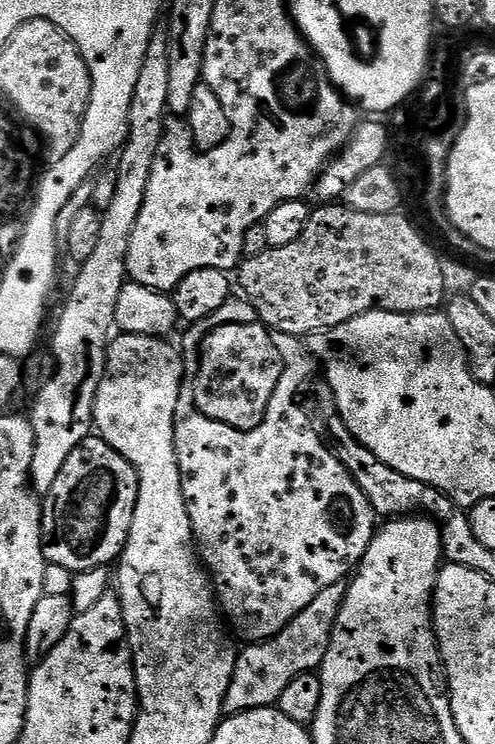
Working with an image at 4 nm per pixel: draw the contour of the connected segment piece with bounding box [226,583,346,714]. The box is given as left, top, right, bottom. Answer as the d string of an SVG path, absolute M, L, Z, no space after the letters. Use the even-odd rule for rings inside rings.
M343 583L326 586L302 614L298 614L276 636L252 642L236 657L236 669L228 687L226 708L229 713L245 712L251 708L270 708L279 705L282 690L303 672L316 672L324 663L332 641L332 631L344 601Z

